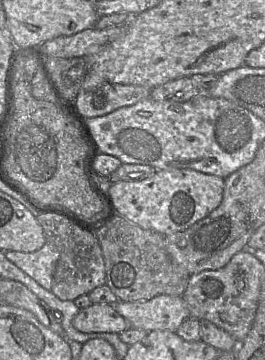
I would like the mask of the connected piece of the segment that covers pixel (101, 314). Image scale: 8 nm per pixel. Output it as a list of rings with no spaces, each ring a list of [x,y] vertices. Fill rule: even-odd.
[[[91,304],[80,309],[72,324],[82,333],[116,333],[130,329],[129,322],[111,304]]]

